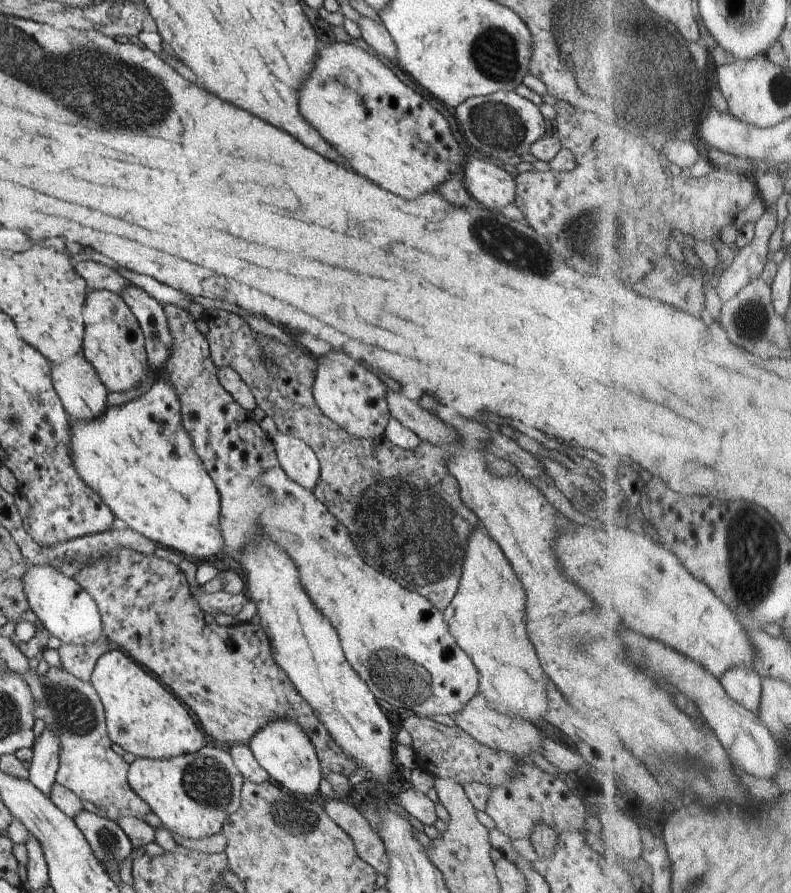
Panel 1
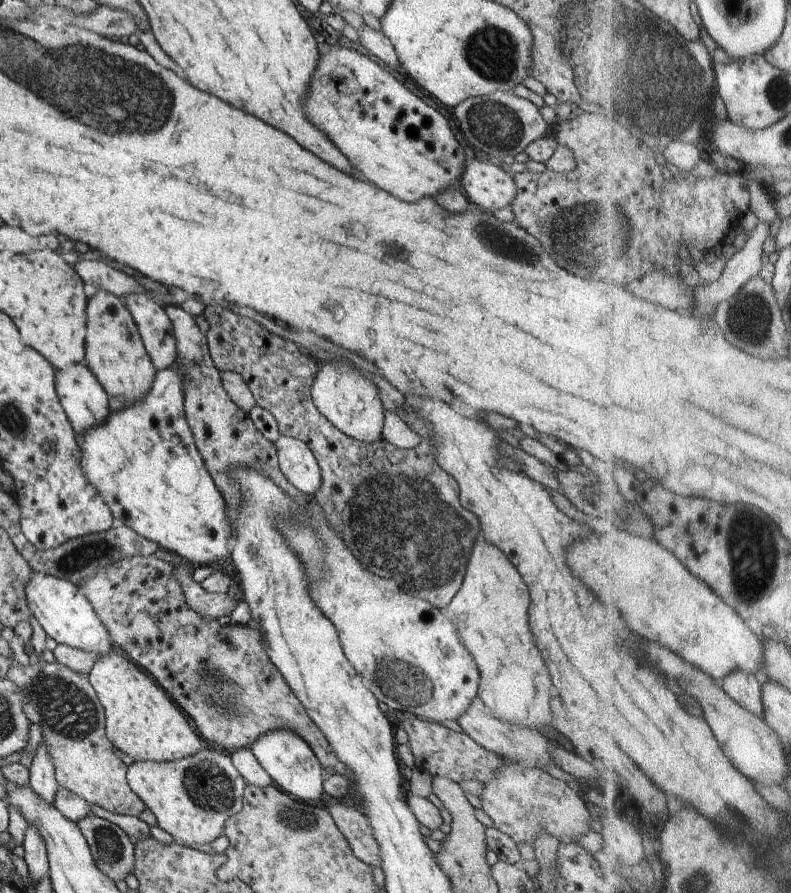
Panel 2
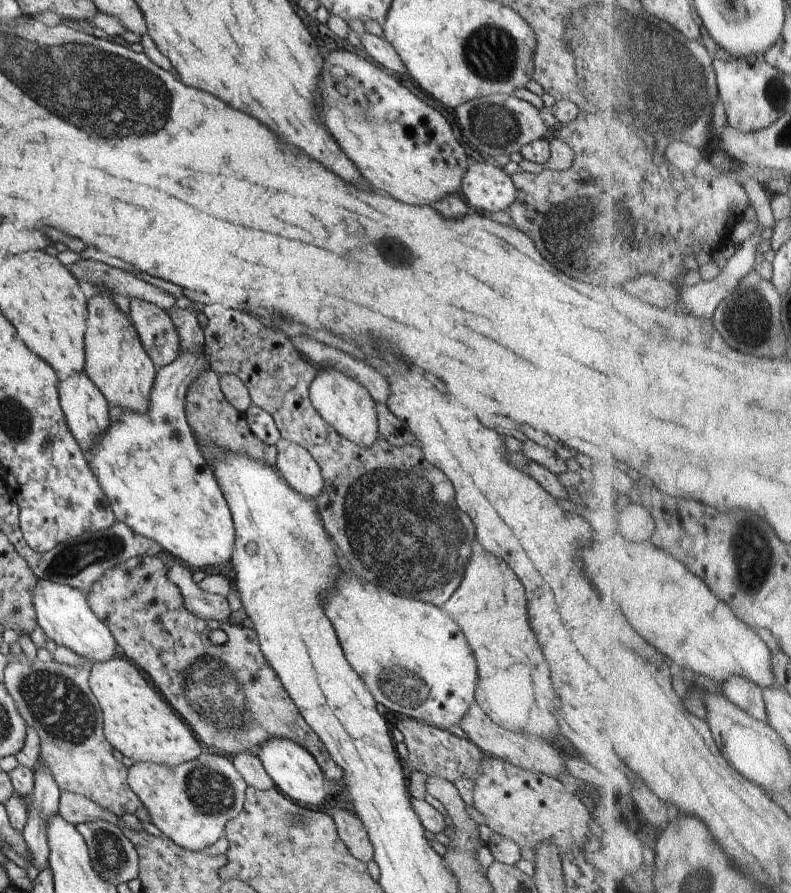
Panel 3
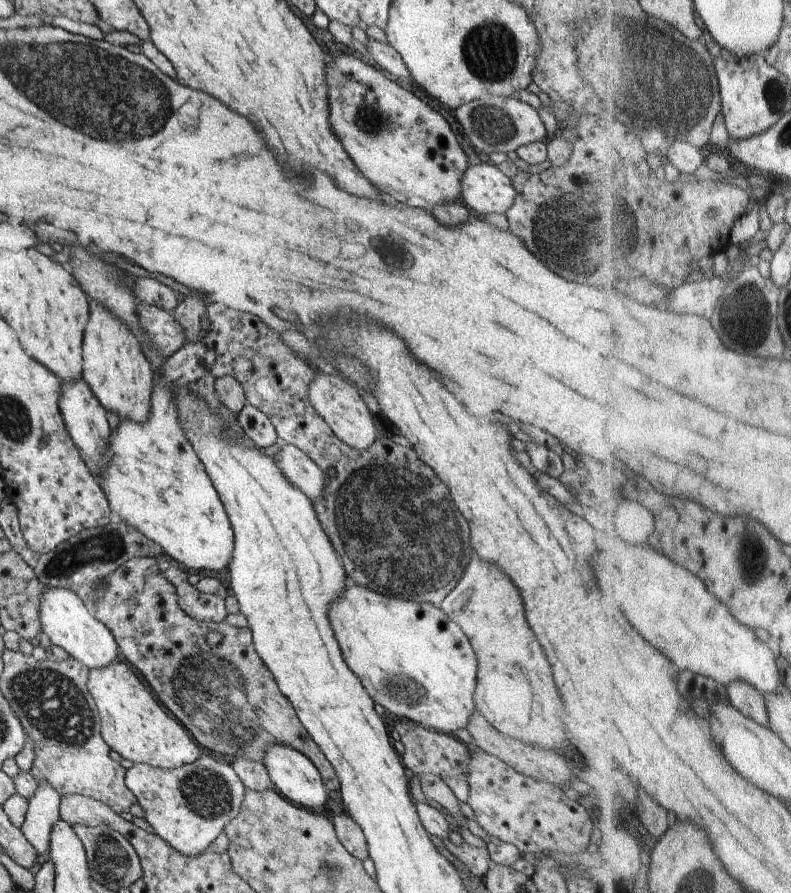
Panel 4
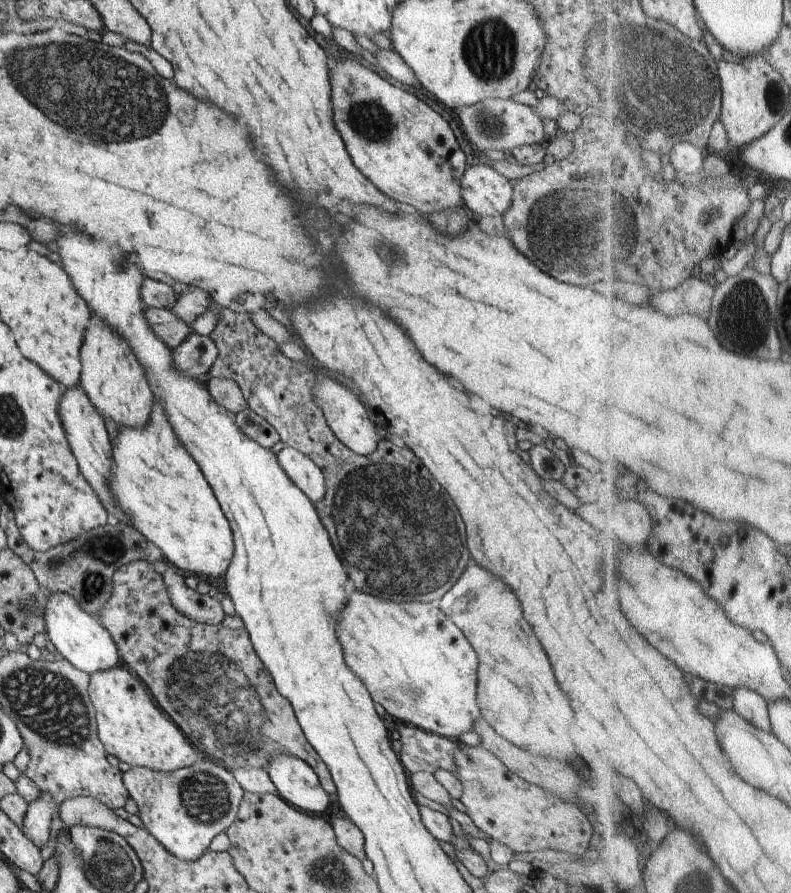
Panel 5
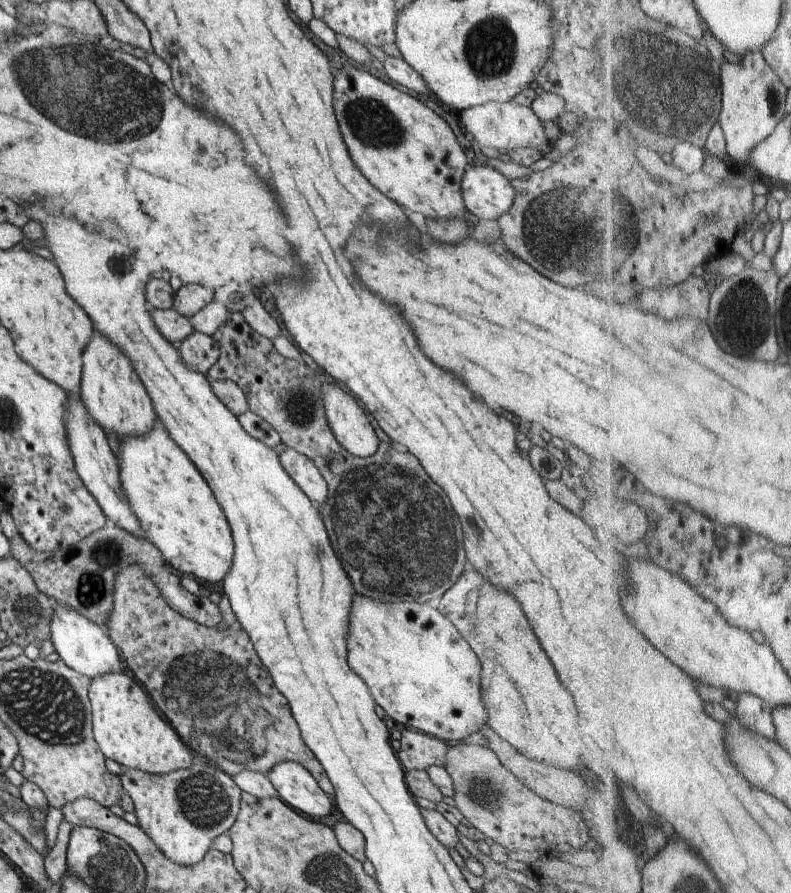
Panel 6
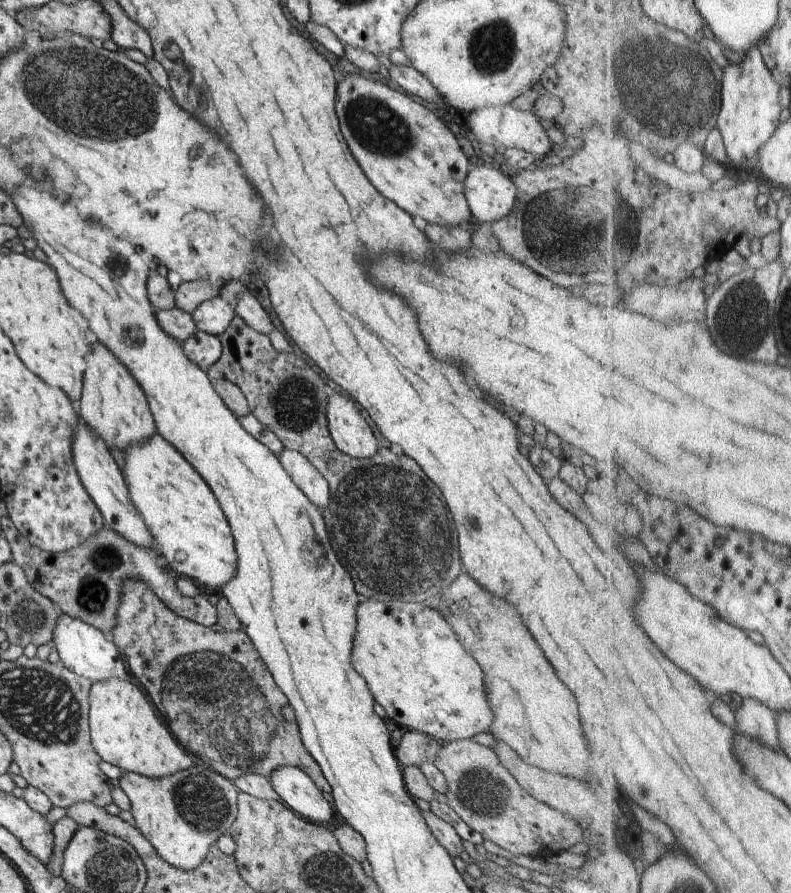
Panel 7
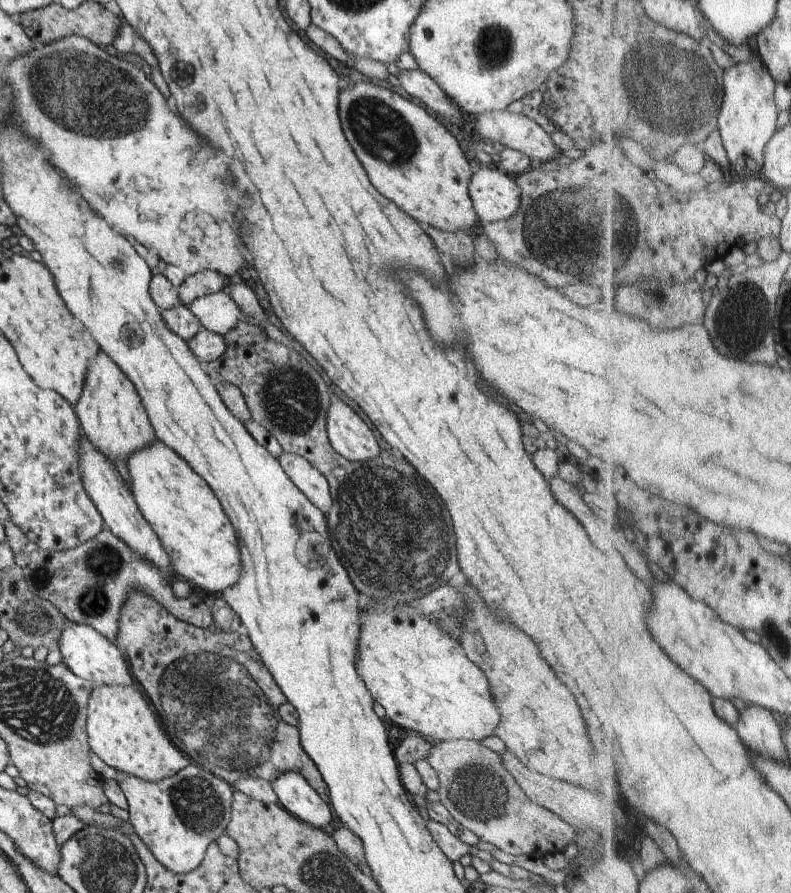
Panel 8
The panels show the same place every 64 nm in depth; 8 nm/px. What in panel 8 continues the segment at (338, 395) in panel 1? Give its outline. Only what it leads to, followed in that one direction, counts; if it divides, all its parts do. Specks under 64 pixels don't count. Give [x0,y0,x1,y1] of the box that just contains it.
[327,395,380,464]

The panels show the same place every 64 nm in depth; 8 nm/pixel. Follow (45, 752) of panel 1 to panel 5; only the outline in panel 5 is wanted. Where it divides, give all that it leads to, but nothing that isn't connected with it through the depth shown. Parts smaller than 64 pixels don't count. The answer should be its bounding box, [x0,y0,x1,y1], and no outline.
[22,792,59,849]

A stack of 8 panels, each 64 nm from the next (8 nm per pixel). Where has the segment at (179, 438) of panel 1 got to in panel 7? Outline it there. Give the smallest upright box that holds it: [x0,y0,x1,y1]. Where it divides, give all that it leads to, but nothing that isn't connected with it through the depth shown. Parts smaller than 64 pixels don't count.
[121,331,237,591]

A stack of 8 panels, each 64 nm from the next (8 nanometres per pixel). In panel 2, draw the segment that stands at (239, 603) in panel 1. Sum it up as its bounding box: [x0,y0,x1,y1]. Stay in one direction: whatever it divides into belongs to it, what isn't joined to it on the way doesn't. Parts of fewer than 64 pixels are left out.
[173,566,240,620]

